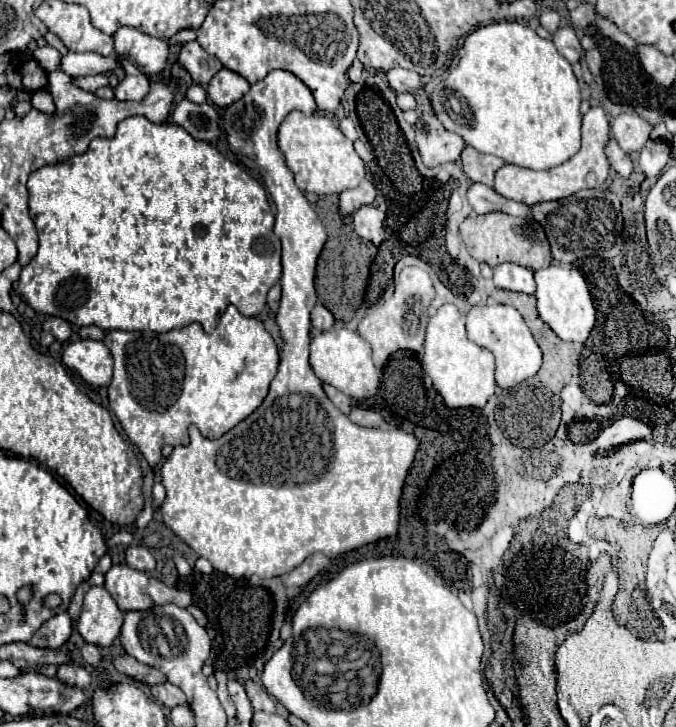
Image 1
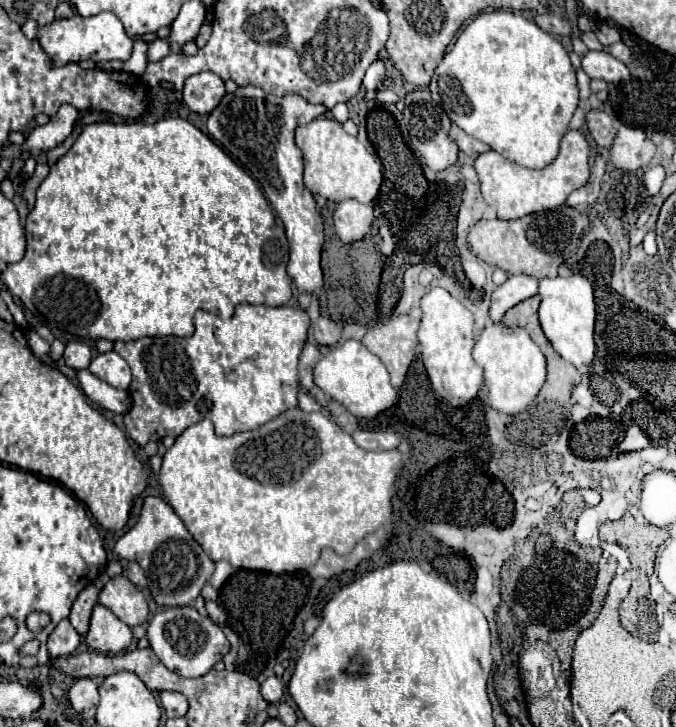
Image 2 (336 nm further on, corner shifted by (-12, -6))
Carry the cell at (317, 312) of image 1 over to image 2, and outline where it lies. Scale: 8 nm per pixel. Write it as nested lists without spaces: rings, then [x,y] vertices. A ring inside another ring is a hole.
[[[320,317],[318,323],[314,325],[314,339],[318,345],[336,345],[340,341],[340,327],[328,317]]]

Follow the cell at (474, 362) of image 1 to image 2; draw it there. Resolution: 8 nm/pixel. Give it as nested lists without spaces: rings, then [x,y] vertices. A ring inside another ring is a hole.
[[[430,287],[426,295],[420,299],[420,307],[422,307],[422,321],[418,329],[418,341],[432,389],[450,405],[462,407],[470,399],[474,399],[482,387],[482,369],[472,359],[472,347],[474,347],[472,313],[442,287]]]

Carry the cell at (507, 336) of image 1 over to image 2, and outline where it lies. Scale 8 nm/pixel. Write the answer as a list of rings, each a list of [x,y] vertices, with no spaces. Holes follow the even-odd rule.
[[[502,323],[486,325],[474,345],[474,361],[484,369],[484,385],[488,387],[492,409],[506,415],[516,415],[524,411],[534,401],[546,381],[546,359],[540,347],[530,339],[524,329],[518,327],[510,329]]]

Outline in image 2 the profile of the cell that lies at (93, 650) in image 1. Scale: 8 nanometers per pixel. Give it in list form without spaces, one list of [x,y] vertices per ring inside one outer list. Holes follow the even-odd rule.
[[[94,585],[84,587],[84,589],[80,591],[80,595],[76,597],[68,619],[70,619],[72,627],[74,627],[80,635],[86,635],[88,625],[90,625],[90,615],[92,615],[92,609],[94,609],[96,603],[98,603],[98,589],[96,589]]]

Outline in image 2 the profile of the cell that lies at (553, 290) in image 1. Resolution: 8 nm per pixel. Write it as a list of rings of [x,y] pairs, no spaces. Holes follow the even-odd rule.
[[[574,273],[568,277],[542,279],[540,291],[540,325],[552,347],[560,353],[562,359],[572,363],[574,367],[588,365],[594,359],[594,291],[586,277]]]

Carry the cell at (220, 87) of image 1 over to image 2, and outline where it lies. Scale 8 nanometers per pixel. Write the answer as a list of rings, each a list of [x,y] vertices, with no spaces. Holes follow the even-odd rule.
[[[196,73],[184,81],[182,101],[194,113],[210,113],[224,97],[224,81],[214,73]]]

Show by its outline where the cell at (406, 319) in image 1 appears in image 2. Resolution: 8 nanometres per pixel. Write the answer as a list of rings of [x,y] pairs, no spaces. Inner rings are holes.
[[[400,315],[396,319],[390,319],[382,327],[370,329],[362,339],[368,351],[380,357],[380,361],[388,369],[394,389],[402,387],[408,367],[416,355],[416,331],[418,321],[408,319],[408,315]]]

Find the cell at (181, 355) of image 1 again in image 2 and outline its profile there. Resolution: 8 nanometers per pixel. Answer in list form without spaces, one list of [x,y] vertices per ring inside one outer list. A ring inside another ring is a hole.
[[[238,305],[234,315],[226,321],[218,319],[216,315],[208,313],[208,311],[196,311],[194,315],[194,335],[192,337],[142,337],[136,341],[116,341],[114,343],[114,351],[126,359],[126,363],[132,369],[132,383],[130,383],[130,397],[132,397],[132,409],[124,415],[124,425],[128,435],[138,443],[138,445],[146,445],[148,441],[160,441],[162,437],[170,435],[170,437],[178,437],[182,431],[186,431],[190,425],[202,421],[202,419],[210,419],[214,423],[216,435],[232,435],[238,431],[252,431],[262,427],[264,423],[276,419],[280,413],[286,413],[288,409],[298,407],[298,357],[302,353],[302,347],[306,343],[306,335],[308,335],[308,327],[310,327],[310,319],[308,313],[296,305],[280,305],[280,307],[268,307],[268,305]]]

